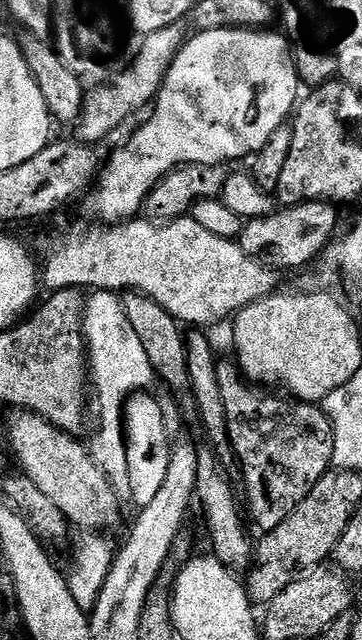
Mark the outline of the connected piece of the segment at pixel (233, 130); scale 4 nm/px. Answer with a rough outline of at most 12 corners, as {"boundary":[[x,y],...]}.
{"boundary":[[270,29],[191,34],[87,220],[127,222],[186,163],[253,156],[298,69]]}

